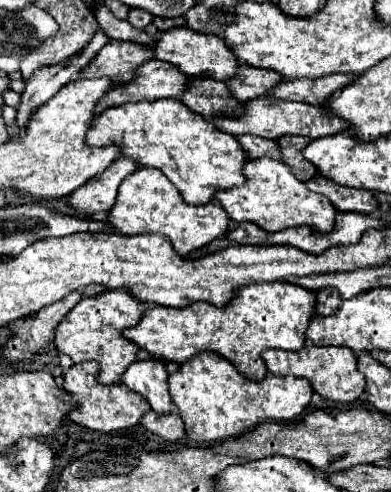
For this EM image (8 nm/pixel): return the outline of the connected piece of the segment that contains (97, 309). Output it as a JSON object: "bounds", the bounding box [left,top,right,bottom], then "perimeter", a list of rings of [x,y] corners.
{"bounds":[53,290,143,384],"perimeter":[[[107,290],[93,298],[83,298],[55,328],[53,344],[59,354],[67,354],[75,364],[83,360],[95,360],[99,364],[99,384],[117,384],[121,382],[123,372],[137,360],[137,346],[131,346],[123,338],[123,330],[135,326],[143,316],[143,302],[135,302],[131,294],[123,294],[123,290]]]}

